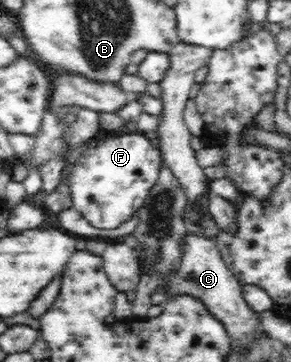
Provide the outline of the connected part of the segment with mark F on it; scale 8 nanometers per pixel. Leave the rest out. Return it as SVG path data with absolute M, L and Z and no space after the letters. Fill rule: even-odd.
M99 132L93 138L67 149L67 156L62 164L61 179L69 187L72 206L89 221L90 225L99 229L114 229L128 221L144 203L145 197L149 195L150 188L158 177L160 164L160 150L146 135L135 132L116 137L115 134L102 135Z

